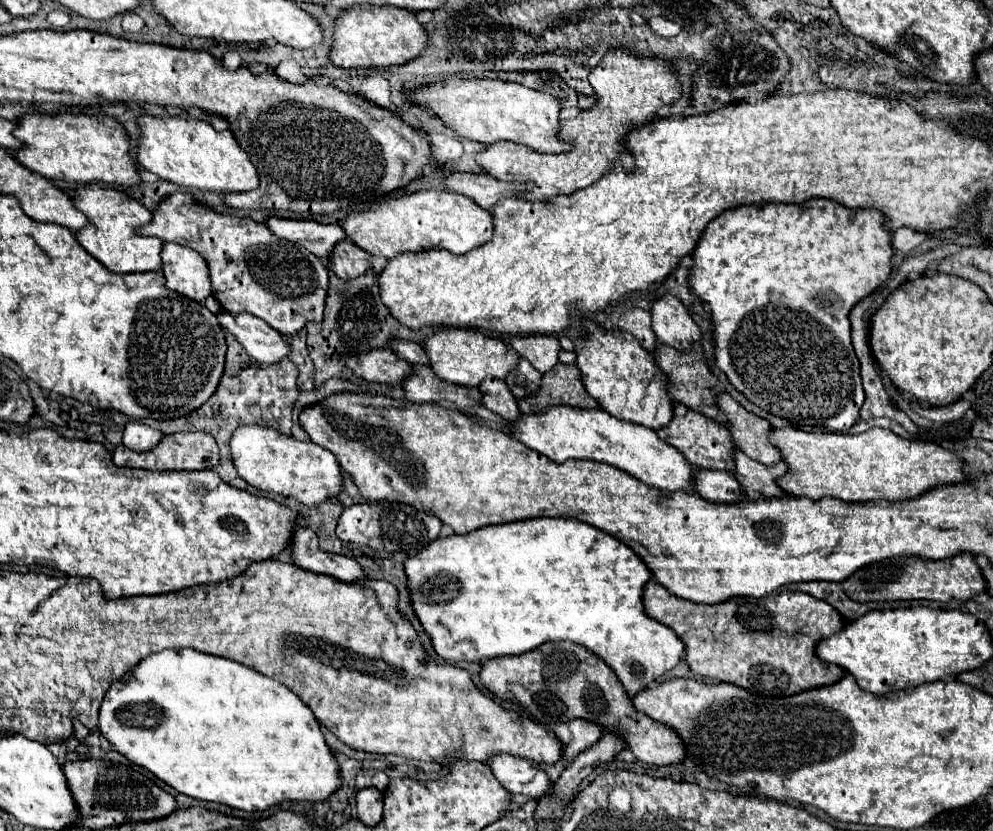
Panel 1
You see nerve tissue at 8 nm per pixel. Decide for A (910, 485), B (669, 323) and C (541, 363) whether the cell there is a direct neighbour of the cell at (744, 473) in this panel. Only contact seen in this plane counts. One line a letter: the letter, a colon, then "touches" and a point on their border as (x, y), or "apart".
A: touches (782, 477)
B: apart
C: apart

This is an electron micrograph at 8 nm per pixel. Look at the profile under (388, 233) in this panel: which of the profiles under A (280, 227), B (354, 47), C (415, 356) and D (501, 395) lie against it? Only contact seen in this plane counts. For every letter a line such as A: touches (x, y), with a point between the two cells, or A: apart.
A: touches (344, 231)
B: apart
C: apart
D: apart

